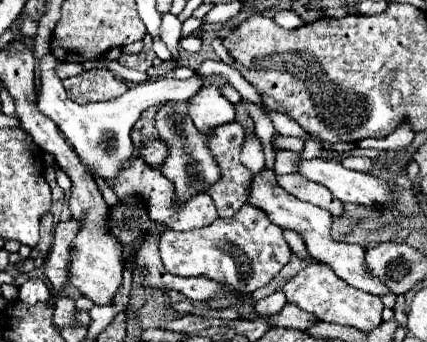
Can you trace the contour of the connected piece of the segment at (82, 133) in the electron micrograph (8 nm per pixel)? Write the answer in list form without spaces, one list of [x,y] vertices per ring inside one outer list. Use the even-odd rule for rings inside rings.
[[[52,53],[44,55],[38,61],[40,89],[36,93],[36,107],[38,107],[38,111],[42,111],[48,119],[52,119],[58,125],[58,129],[64,133],[66,141],[76,149],[76,153],[80,155],[84,165],[92,171],[92,175],[98,175],[102,179],[114,177],[118,173],[118,169],[122,167],[122,161],[126,161],[134,155],[130,131],[144,109],[148,109],[150,105],[166,103],[166,101],[186,101],[198,91],[200,85],[204,85],[206,81],[214,83],[218,79],[218,75],[212,75],[208,79],[192,75],[186,81],[178,81],[174,77],[158,77],[158,79],[140,83],[136,87],[130,87],[128,93],[124,93],[118,99],[90,103],[90,105],[78,105],[66,97],[62,81],[56,75],[56,65],[58,65],[58,59]]]

